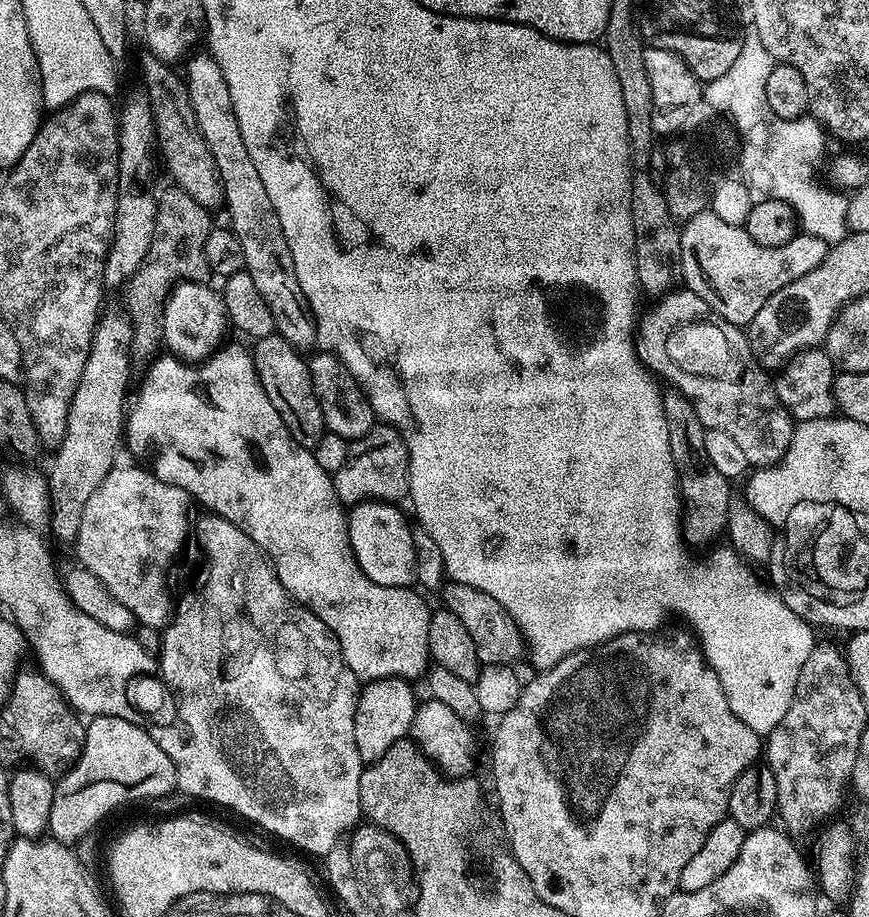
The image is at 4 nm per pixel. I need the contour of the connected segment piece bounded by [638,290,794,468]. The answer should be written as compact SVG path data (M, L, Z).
M687 290L666 297L653 310L652 316L645 320L643 317L638 324L638 355L644 365L651 365L652 348L658 347L659 336L664 336L664 356L668 359L664 368L672 375L672 380L676 383L673 385L691 396L692 405L698 410L698 418L702 418L705 429L726 430L726 434L730 434L730 438L738 442L742 454L746 454L749 465L768 468L779 462L792 441L794 421L776 393L773 377L764 373L767 372L765 365L757 360L755 352L752 351L747 331L741 325L729 322L706 301L698 298L698 294Z

